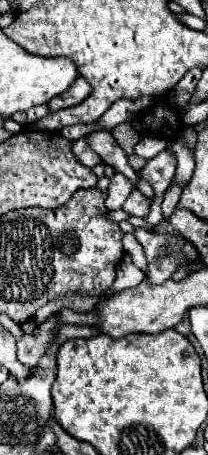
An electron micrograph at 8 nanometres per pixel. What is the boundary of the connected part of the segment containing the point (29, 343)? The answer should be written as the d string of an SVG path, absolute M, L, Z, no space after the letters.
M53 314L47 322L39 324L35 328L37 336L23 336L21 342L17 342L17 358L21 364L37 366L39 358L45 354L45 346L51 340L51 328L57 324L57 316Z

